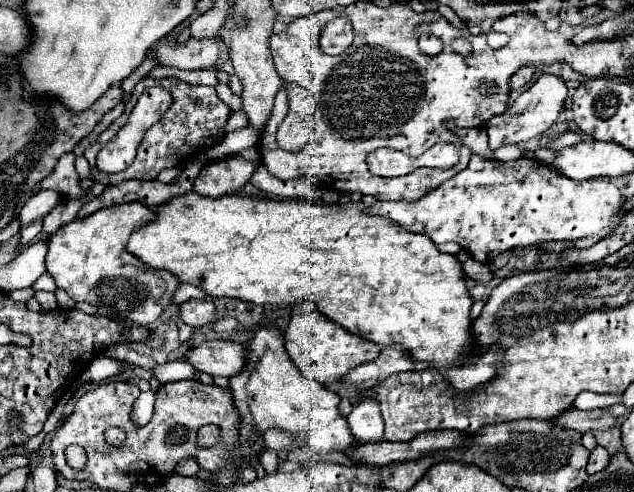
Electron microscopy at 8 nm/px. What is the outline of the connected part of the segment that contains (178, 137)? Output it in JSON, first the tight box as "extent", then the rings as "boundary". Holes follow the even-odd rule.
{"extent":[83,77,231,185],"boundary":[[[147,77],[147,79],[143,79],[141,83],[135,85],[135,89],[133,89],[133,93],[131,93],[131,99],[129,99],[127,105],[125,105],[123,115],[121,115],[119,119],[115,119],[115,121],[99,135],[99,139],[97,139],[89,149],[85,149],[83,155],[85,155],[85,159],[87,159],[89,165],[91,165],[91,179],[93,179],[93,181],[99,181],[99,183],[103,183],[103,185],[118,185],[129,179],[157,179],[157,175],[159,175],[163,169],[183,165],[183,163],[191,161],[195,155],[199,155],[201,151],[205,151],[207,147],[215,145],[215,143],[219,141],[219,135],[223,137],[223,129],[225,129],[225,125],[227,125],[227,121],[229,121],[229,115],[231,115],[231,109],[215,95],[215,89],[213,89],[213,87],[207,87],[207,85],[187,85],[187,83],[179,81],[179,79],[151,79],[151,77]],[[153,85],[163,85],[163,87],[167,87],[167,89],[171,91],[171,95],[173,95],[173,105],[171,105],[169,111],[163,115],[163,119],[161,119],[159,123],[155,123],[155,125],[145,133],[143,141],[141,141],[141,145],[139,145],[139,149],[137,149],[135,163],[133,163],[129,169],[125,169],[125,171],[121,171],[121,173],[113,173],[113,175],[97,171],[97,167],[95,167],[95,157],[97,157],[99,149],[127,123],[129,113],[133,111],[139,95],[141,95],[145,89],[153,87]]]}

